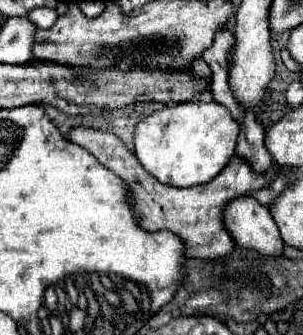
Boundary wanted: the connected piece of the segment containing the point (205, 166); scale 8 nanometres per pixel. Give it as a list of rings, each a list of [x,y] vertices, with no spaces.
[[[215,101],[171,103],[141,119],[135,127],[135,157],[157,181],[171,187],[193,187],[211,181],[233,157],[239,123]]]

